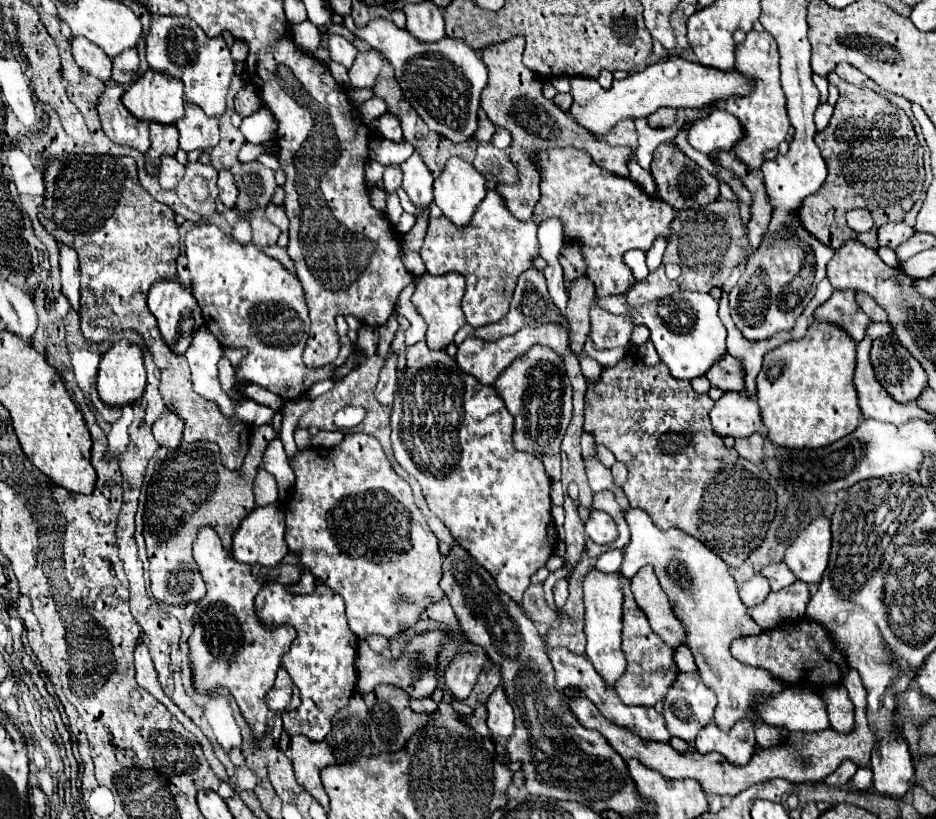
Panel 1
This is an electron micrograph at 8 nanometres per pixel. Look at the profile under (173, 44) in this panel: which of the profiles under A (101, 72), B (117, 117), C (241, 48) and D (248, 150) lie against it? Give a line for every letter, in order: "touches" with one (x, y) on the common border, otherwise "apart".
A: apart
B: apart
C: touches (231, 55)
D: apart

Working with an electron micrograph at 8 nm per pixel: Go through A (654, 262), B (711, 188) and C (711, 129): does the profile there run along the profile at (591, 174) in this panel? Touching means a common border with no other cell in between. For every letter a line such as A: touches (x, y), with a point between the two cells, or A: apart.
A: touches (655, 241)
B: touches (665, 201)
C: apart

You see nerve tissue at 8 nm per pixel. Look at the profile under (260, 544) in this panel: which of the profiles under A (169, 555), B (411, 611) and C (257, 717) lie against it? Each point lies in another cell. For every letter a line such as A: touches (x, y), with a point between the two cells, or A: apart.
A: touches (238, 526)
B: touches (284, 528)
C: touches (239, 562)

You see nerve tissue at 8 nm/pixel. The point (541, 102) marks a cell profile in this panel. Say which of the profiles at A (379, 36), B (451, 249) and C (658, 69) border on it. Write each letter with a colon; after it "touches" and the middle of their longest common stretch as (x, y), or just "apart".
A: touches (486, 82)
B: touches (507, 206)
C: touches (585, 127)

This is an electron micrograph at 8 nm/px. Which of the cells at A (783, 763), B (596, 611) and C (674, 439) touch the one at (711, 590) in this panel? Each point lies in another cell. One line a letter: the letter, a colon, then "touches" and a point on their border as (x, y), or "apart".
A: touches (776, 744)
B: touches (623, 574)
C: touches (684, 533)

